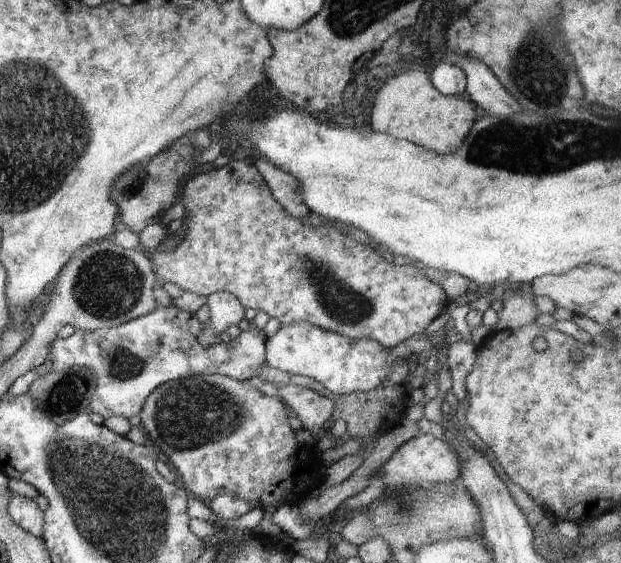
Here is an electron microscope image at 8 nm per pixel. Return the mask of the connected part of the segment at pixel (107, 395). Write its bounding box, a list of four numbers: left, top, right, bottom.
[48,306,267,419]

